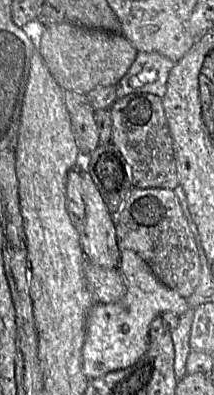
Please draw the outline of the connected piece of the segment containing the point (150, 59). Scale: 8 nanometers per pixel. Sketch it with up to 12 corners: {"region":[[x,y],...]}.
{"region":[[138,52],[116,85],[117,99],[163,98],[175,62]]}

